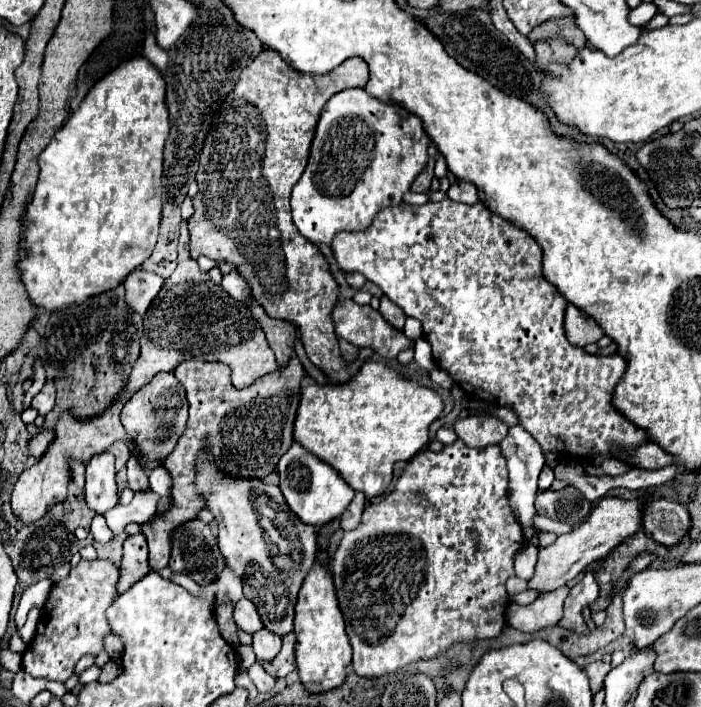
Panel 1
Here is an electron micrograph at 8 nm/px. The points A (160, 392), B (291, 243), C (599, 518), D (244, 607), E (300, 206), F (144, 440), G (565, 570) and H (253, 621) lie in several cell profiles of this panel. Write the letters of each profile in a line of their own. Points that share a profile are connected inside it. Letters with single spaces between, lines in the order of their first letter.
A F
B
C G
D H
E

